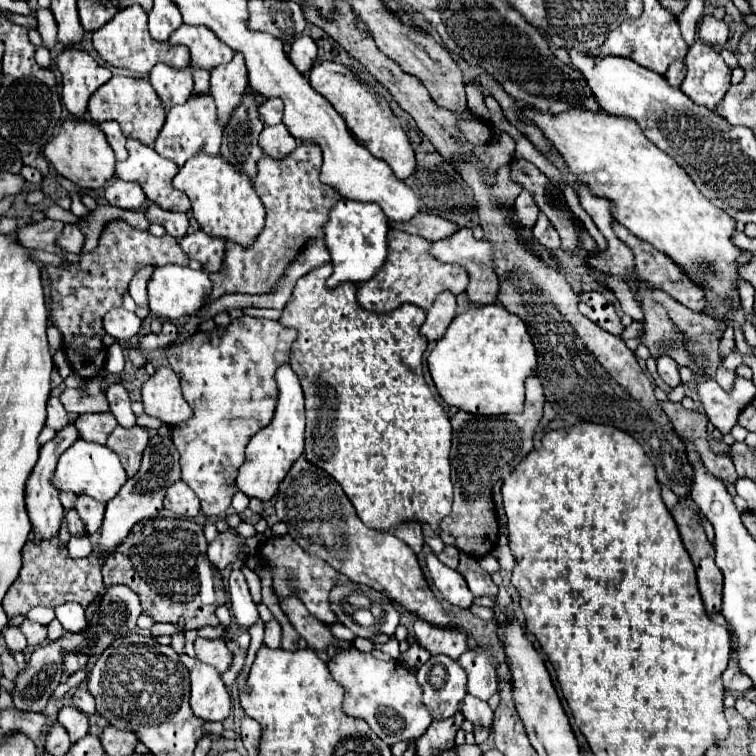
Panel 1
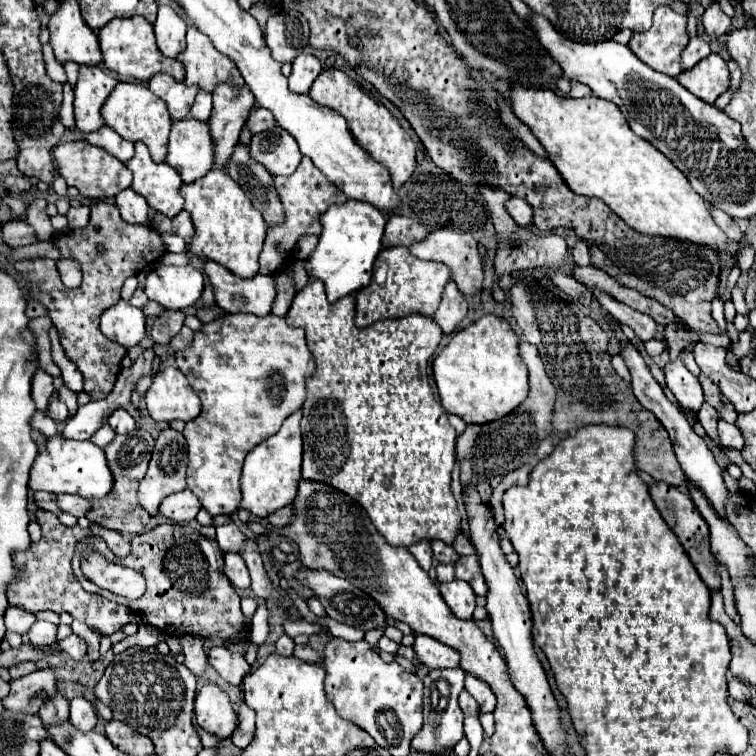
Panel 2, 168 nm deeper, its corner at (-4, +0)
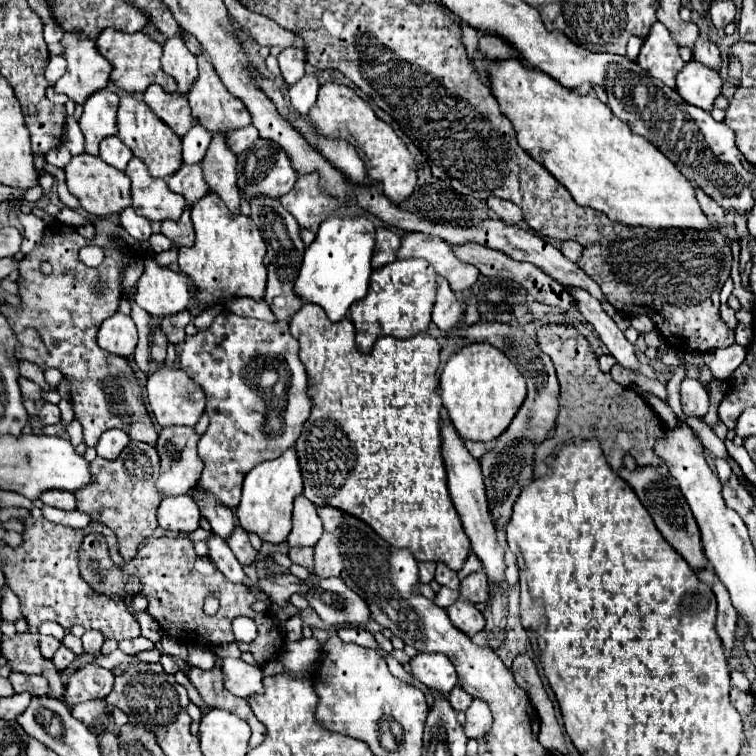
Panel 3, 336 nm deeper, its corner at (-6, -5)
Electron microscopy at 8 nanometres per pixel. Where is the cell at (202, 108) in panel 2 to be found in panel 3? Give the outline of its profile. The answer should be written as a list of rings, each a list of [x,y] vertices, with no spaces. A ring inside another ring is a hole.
[[[196,123],[184,137],[182,137],[182,149],[184,149],[184,163],[200,163],[204,159],[206,147],[212,141],[212,133],[206,131],[204,125]]]

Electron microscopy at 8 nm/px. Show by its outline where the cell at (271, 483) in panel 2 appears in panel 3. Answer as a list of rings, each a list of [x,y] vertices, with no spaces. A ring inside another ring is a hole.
[[[290,447],[282,453],[282,457],[272,459],[272,461],[262,461],[250,473],[246,473],[242,499],[236,509],[242,529],[254,531],[256,535],[260,535],[262,541],[270,541],[270,543],[284,541],[292,527],[290,523],[292,501],[298,495],[302,495],[302,475],[300,475],[296,449]]]

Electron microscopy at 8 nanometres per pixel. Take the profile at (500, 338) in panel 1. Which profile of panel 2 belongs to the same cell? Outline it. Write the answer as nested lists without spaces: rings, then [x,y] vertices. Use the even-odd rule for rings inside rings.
[[[492,314],[452,336],[434,360],[434,380],[442,406],[466,424],[488,424],[510,414],[528,396],[528,372],[518,356],[520,336]]]

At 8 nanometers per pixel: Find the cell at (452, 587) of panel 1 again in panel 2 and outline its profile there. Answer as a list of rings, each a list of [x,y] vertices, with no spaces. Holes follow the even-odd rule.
[[[454,580],[454,582],[448,582],[448,584],[442,584],[440,586],[440,594],[444,598],[444,602],[448,604],[448,608],[462,620],[468,620],[472,618],[472,612],[476,608],[476,602],[474,602],[474,592],[470,588],[470,584],[464,584],[460,580]]]

